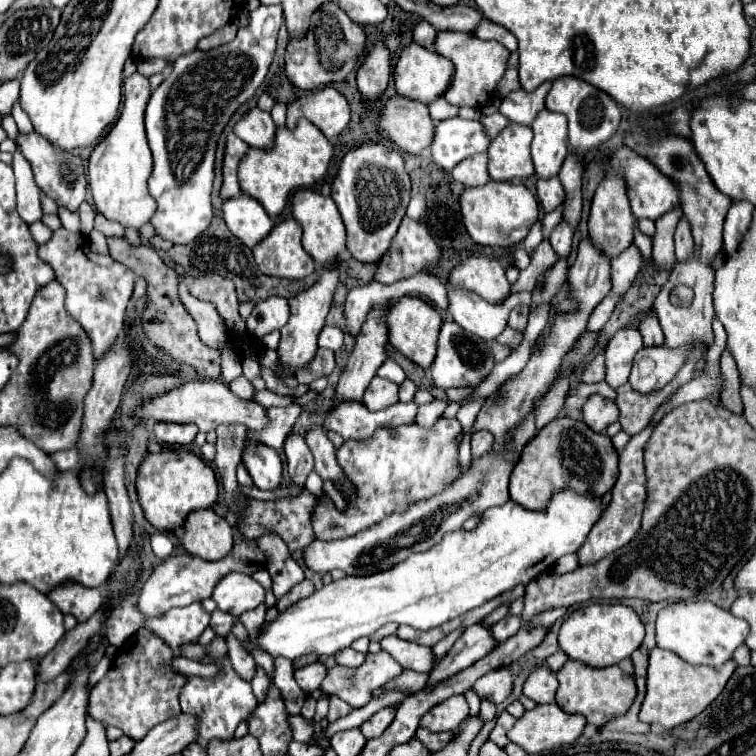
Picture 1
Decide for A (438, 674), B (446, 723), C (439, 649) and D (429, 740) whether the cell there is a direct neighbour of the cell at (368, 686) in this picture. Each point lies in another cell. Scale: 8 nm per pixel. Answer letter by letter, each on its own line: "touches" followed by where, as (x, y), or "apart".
A: apart
B: apart
C: apart
D: apart

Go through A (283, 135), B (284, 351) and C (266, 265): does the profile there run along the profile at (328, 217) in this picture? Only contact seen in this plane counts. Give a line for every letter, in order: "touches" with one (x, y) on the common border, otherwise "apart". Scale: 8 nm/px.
A: touches (296, 190)
B: touches (330, 260)
C: touches (301, 241)

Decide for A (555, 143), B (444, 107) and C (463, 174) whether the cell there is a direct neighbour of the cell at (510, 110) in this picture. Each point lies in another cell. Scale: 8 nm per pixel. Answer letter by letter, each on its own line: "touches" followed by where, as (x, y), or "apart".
A: touches (537, 115)
B: apart
C: apart

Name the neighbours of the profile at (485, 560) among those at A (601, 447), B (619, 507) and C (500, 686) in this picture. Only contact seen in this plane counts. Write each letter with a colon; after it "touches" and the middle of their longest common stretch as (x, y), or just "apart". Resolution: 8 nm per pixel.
A: touches (550, 496)
B: touches (591, 529)
C: apart

